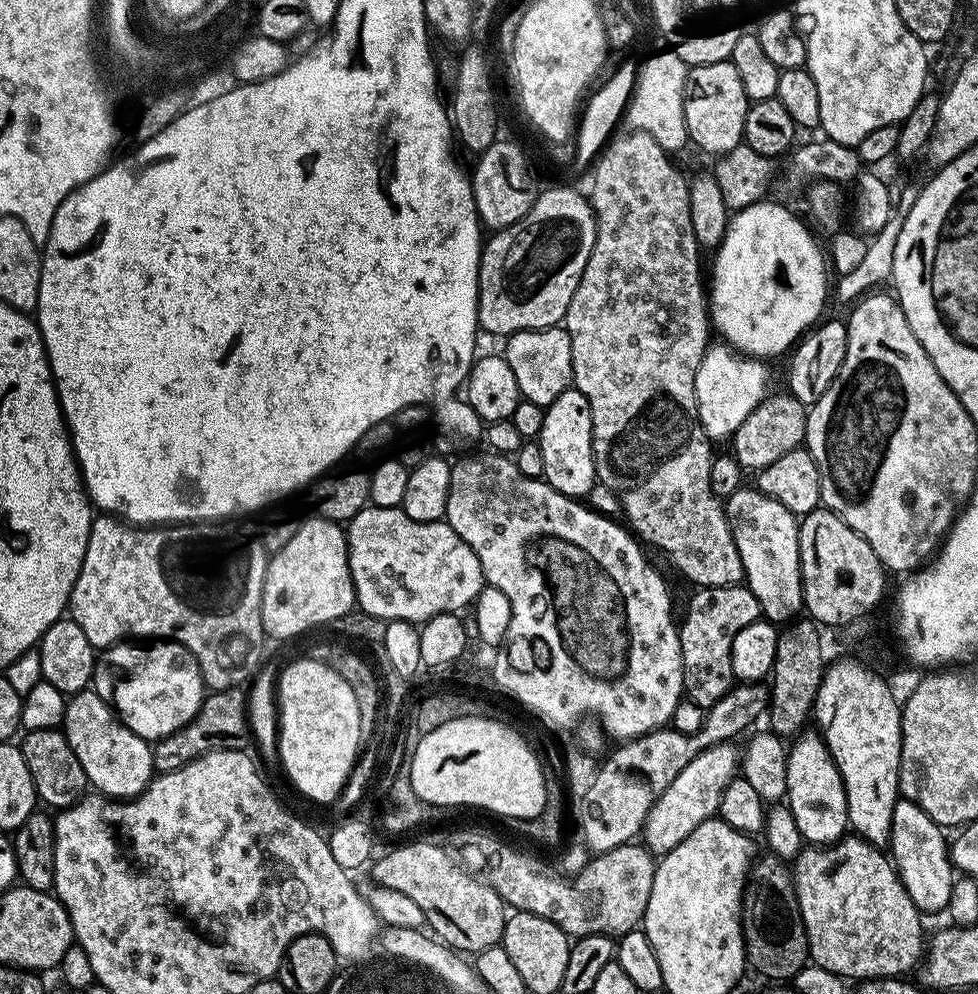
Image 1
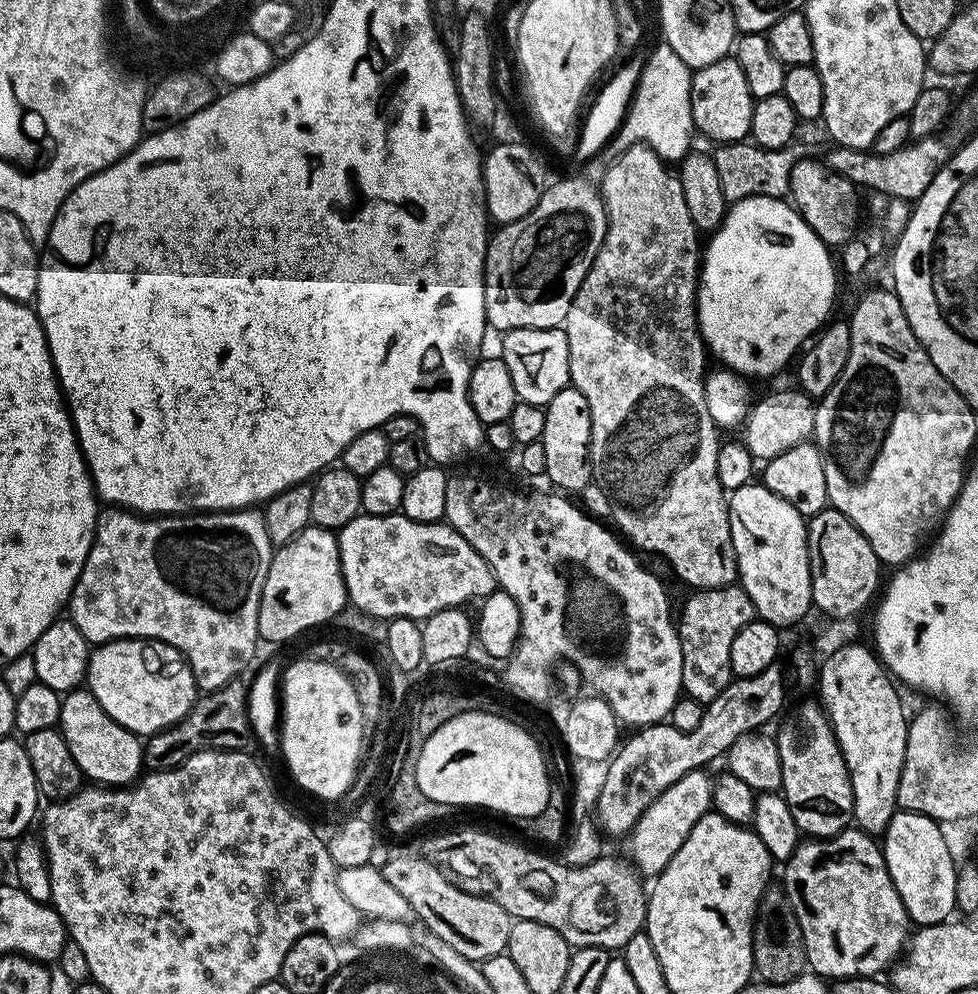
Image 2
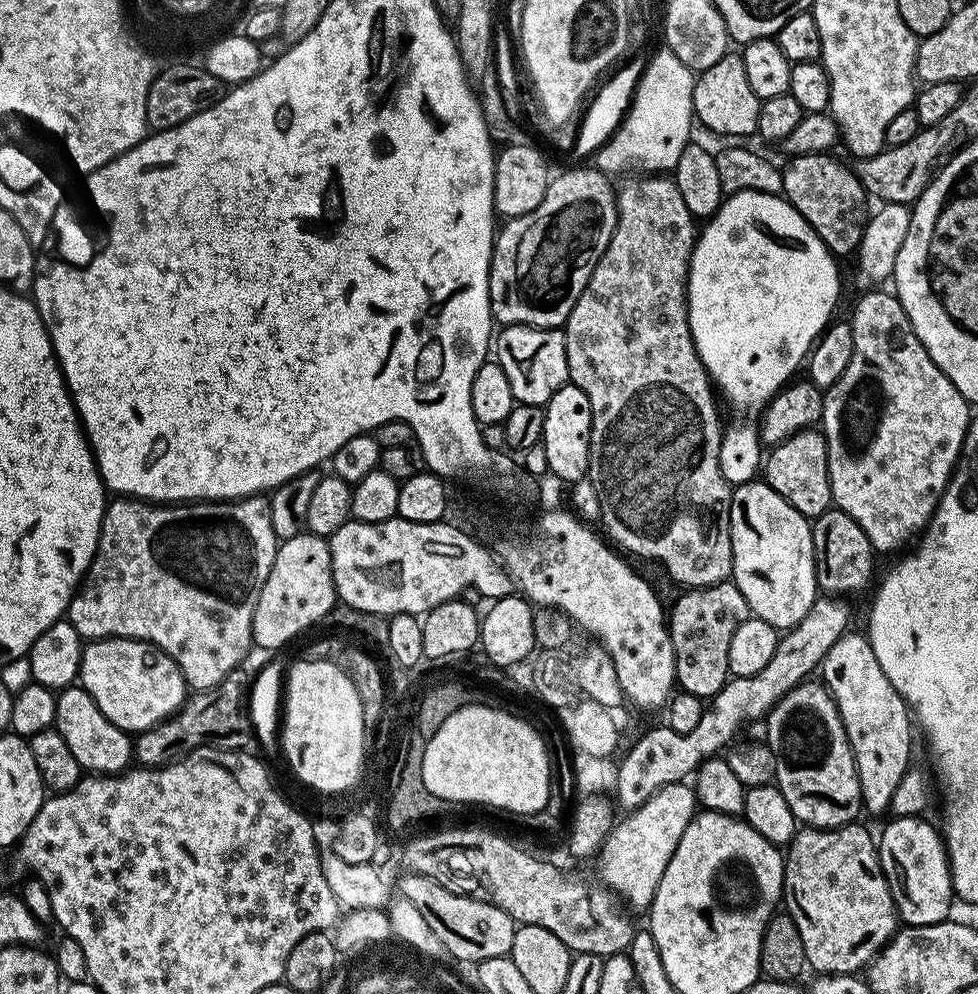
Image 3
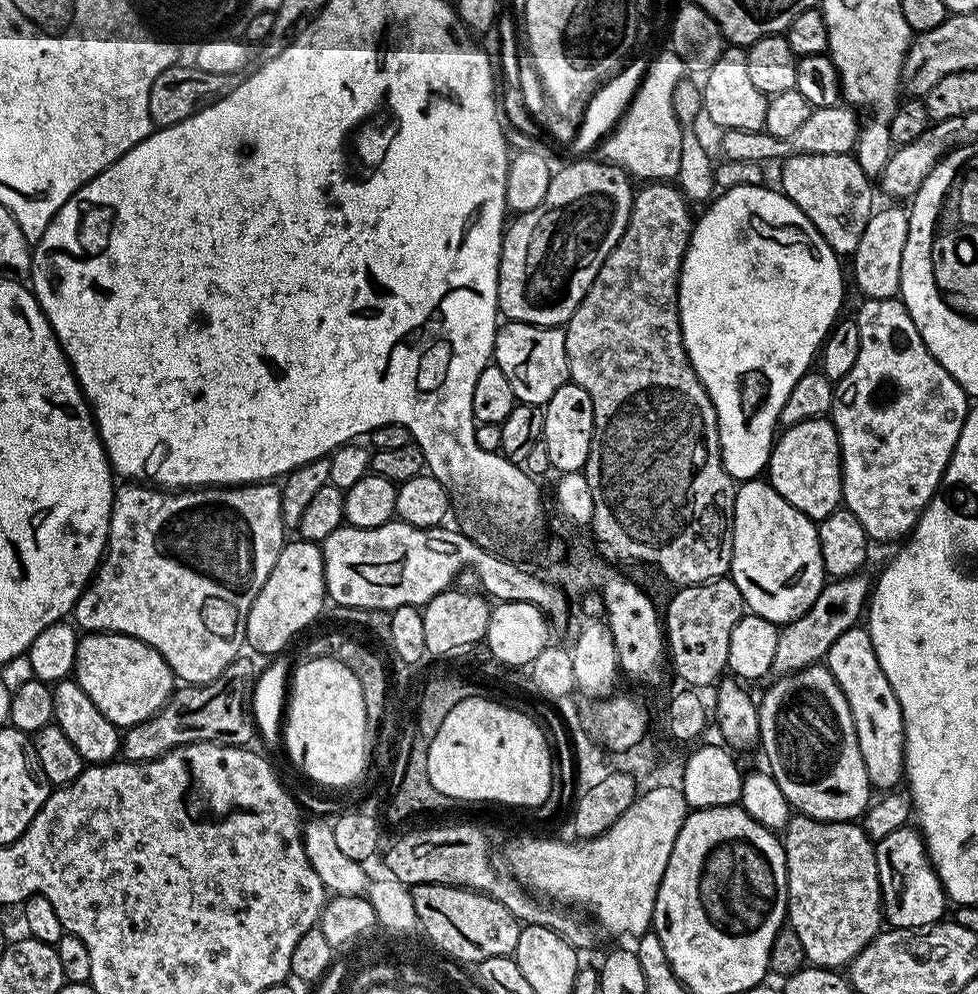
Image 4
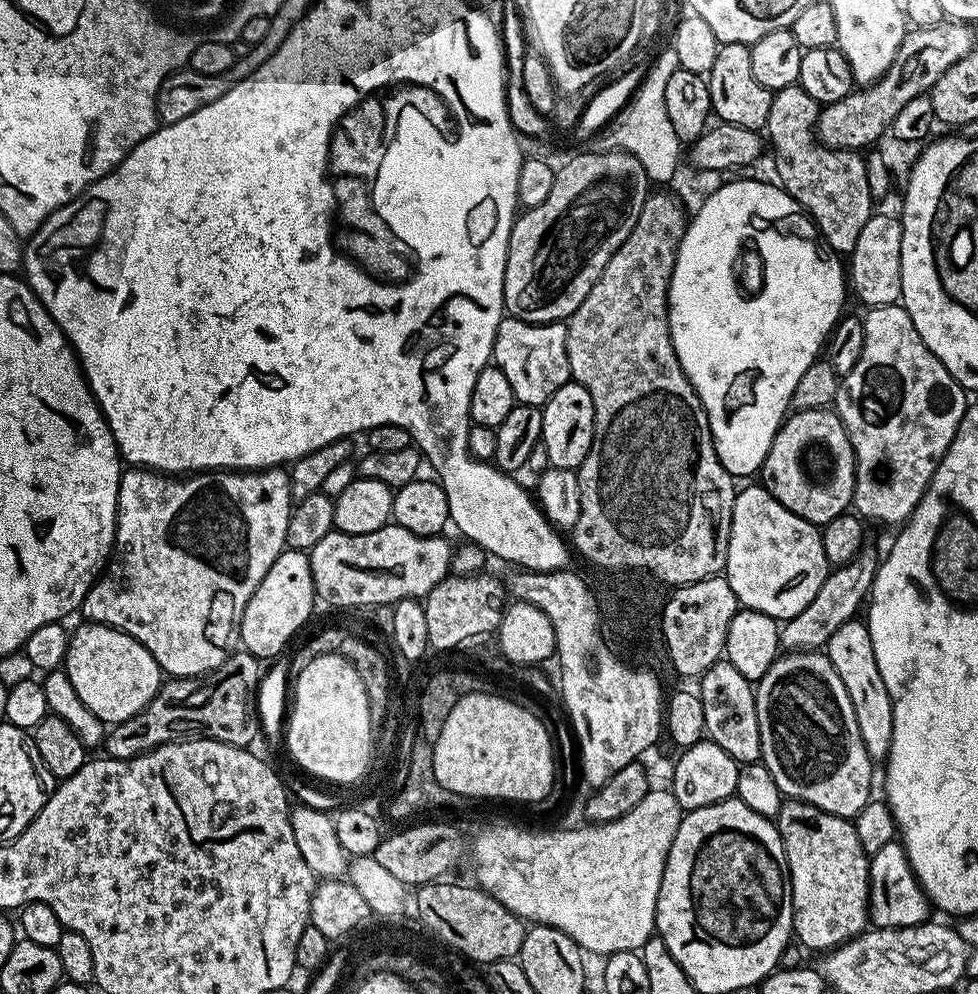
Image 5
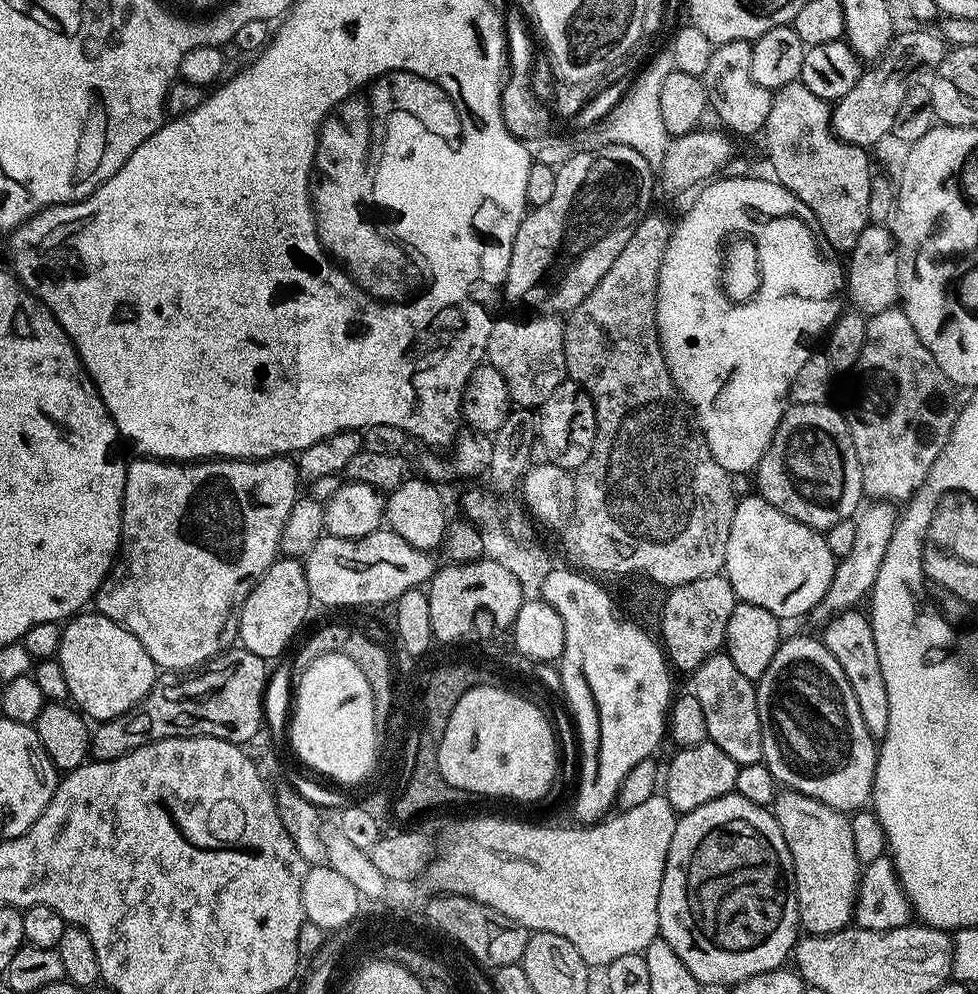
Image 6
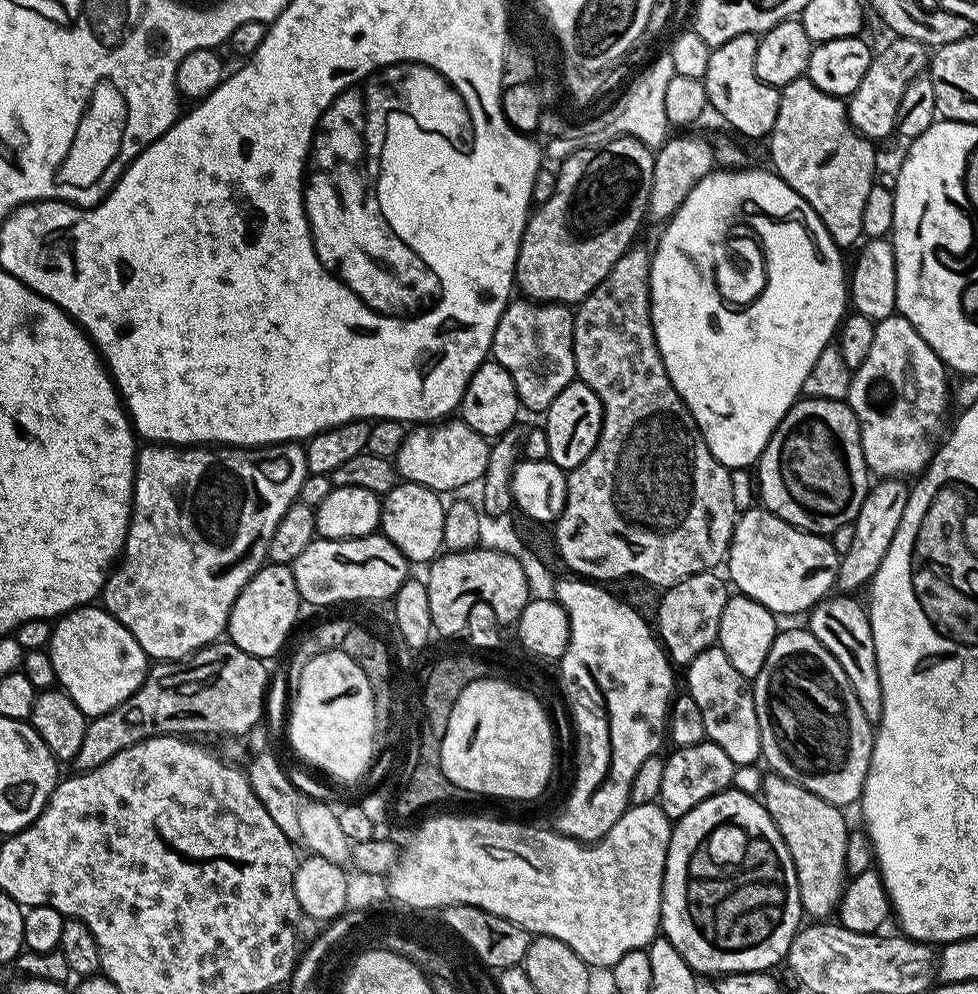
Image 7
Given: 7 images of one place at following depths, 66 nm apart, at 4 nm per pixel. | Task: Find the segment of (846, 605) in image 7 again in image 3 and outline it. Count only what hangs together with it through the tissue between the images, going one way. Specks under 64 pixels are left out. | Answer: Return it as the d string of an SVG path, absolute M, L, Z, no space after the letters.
M849 630L842 638L838 638L838 642L834 642L834 646L830 646L830 654L826 654L822 665L823 672L822 683L838 706L846 730L846 738L852 747L858 770L860 803L863 811L887 813L892 807L894 790L898 790L898 782L902 782L902 774L906 774L910 767L908 759L912 756L912 728L914 732L914 720L910 715L910 709L898 694L898 690L890 686L890 678L886 678L882 666L878 666L878 658L874 655L872 644L863 631Z

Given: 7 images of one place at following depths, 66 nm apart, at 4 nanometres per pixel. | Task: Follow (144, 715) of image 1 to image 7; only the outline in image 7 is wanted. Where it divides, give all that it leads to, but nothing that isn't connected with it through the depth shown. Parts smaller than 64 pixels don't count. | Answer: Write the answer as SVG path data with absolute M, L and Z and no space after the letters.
M85 606L64 613L52 625L47 652L54 662L56 683L89 718L114 710L142 686L150 658L138 646L134 634L103 606Z

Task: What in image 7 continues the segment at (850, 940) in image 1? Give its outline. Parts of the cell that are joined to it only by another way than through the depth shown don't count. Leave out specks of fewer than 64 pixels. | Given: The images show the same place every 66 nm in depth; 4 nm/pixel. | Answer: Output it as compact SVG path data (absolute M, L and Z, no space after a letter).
M775 774L763 777L762 803L770 814L778 834L782 834L782 842L786 842L786 850L790 850L790 858L794 862L794 870L798 878L798 894L800 904L804 907L804 916L808 918L828 918L837 911L840 896L846 883L846 838L850 824L844 821L844 816L837 805L818 798L818 794L810 794L802 786L790 782Z

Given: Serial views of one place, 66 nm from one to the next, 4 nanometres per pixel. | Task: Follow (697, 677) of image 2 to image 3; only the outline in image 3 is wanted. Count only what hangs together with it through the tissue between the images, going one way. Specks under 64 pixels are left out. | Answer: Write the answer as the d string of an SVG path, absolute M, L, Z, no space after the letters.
M736 583L707 584L704 588L688 588L681 591L675 604L671 605L670 615L666 620L676 659L676 684L683 691L701 698L717 696L730 679L728 659L730 658L730 642L734 639L734 630L738 630L738 626L742 626L742 622L749 619L750 611L747 600Z

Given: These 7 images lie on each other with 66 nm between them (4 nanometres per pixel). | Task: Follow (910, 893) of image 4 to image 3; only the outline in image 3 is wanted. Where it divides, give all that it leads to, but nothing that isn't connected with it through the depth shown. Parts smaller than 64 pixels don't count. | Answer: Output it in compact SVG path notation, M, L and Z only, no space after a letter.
M897 816L889 821L880 836L878 832L878 851L897 917L913 928L945 923L949 919L954 893L946 845L937 825L935 828L919 816Z

